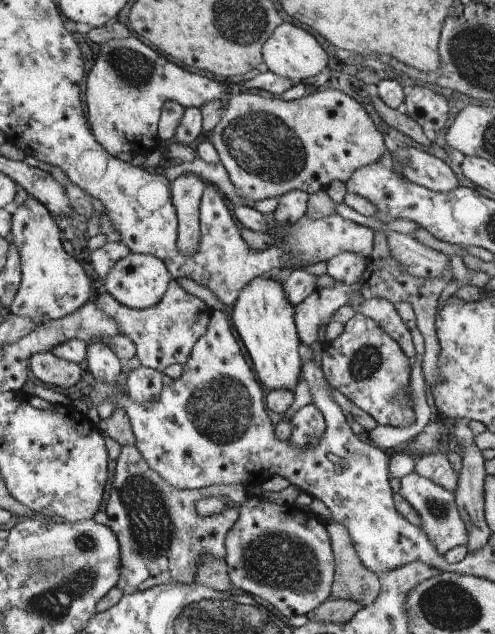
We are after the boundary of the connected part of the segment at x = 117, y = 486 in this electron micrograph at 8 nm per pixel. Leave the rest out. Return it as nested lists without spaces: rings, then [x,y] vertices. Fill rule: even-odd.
[[[121,445],[115,461],[112,488],[106,502],[108,527],[118,534],[122,546],[122,578],[118,586],[124,595],[161,584],[188,584],[196,580],[196,568],[204,556],[224,559],[224,536],[238,520],[240,504],[248,491],[239,484],[212,485],[201,489],[174,488],[160,473],[148,468],[136,445]],[[206,497],[224,497],[234,503],[214,516],[200,516],[196,502]]]

